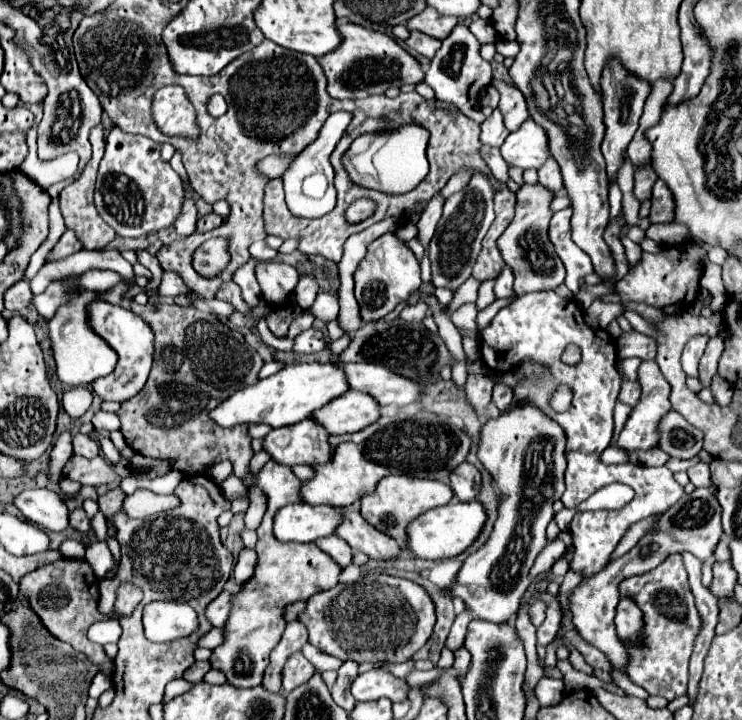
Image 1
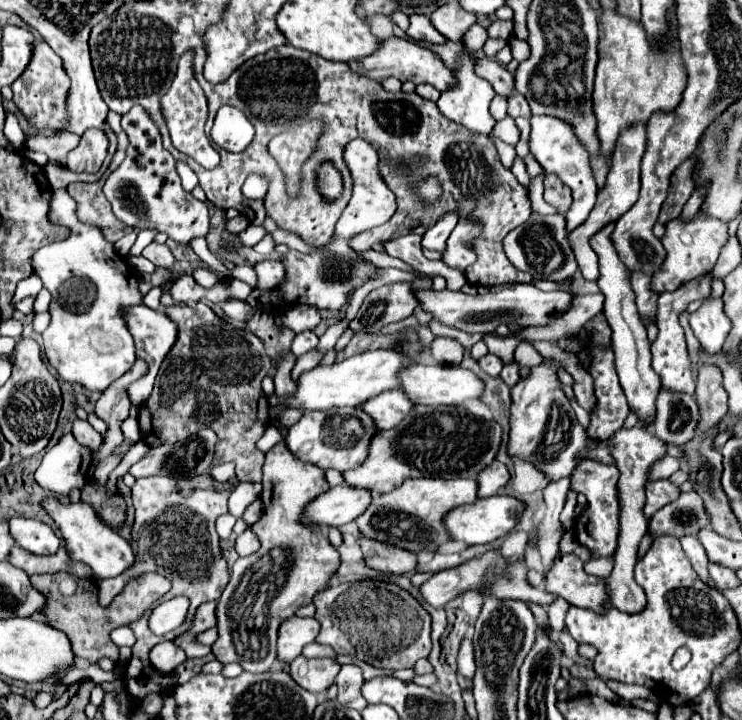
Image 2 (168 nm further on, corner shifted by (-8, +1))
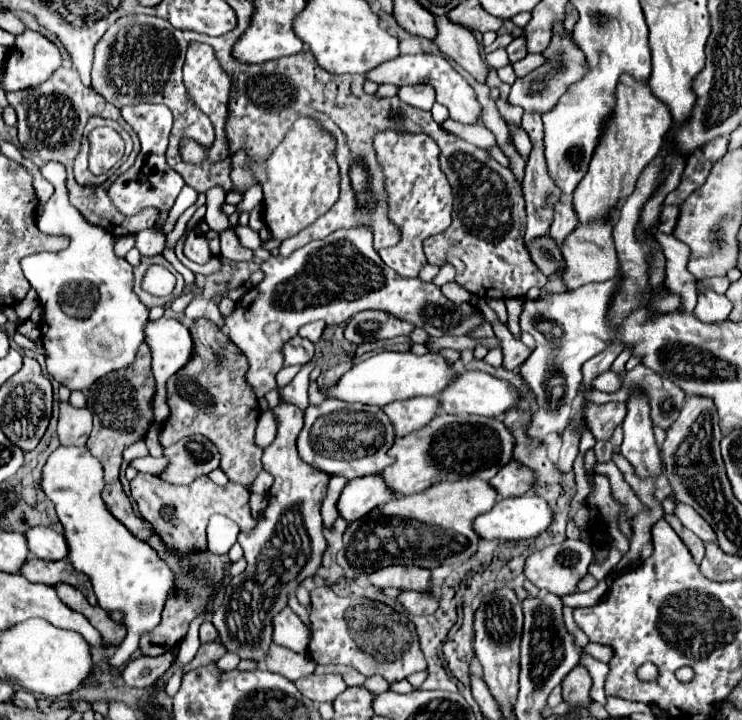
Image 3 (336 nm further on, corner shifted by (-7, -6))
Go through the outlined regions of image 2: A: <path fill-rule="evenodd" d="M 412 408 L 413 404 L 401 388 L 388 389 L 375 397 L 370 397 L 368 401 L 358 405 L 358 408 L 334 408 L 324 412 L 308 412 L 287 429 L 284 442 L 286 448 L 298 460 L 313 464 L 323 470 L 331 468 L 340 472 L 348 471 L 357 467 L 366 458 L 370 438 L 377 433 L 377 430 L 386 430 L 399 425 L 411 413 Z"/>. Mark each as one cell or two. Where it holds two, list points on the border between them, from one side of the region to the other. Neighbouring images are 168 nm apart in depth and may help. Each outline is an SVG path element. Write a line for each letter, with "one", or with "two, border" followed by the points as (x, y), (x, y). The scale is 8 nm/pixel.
A: two, border (357, 408), (364, 412), (378, 429)

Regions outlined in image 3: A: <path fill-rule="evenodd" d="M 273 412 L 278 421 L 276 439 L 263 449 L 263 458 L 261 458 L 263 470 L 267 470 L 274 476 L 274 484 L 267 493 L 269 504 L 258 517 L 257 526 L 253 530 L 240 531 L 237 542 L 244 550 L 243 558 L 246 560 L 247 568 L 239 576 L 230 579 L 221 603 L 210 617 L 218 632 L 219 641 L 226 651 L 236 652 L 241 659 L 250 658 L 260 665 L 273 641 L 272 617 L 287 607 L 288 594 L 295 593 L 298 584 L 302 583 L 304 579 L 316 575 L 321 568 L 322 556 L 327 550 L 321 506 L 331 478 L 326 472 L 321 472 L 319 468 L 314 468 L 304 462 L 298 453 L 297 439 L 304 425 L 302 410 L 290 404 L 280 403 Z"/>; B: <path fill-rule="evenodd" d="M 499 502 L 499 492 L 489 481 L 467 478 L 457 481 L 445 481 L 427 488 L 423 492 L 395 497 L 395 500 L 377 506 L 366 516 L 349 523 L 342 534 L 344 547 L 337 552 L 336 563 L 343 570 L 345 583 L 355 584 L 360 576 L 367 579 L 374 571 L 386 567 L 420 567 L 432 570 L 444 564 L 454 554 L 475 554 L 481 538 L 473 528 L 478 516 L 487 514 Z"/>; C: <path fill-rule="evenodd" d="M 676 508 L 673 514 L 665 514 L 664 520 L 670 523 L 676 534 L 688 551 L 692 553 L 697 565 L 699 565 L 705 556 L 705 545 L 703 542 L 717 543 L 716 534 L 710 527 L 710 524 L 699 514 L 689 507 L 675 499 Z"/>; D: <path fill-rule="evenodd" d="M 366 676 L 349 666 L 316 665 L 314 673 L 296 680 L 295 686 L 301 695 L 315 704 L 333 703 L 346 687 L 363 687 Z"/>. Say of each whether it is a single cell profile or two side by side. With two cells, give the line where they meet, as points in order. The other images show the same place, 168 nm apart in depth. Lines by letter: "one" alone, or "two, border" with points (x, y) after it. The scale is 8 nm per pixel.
A: one
B: one
C: two, border (673, 512), (685, 527), (693, 531), (703, 541)
D: two, border (313, 673), (317, 675), (331, 672), (338, 673), (347, 686)

